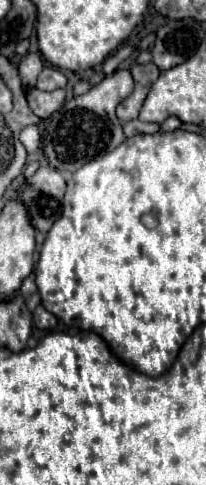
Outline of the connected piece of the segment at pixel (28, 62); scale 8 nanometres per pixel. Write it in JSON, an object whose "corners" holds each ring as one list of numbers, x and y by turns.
{"corners":[[27,54,21,62,19,62,19,74,23,85,26,88,33,88,37,79,43,70,43,62,39,54]]}

